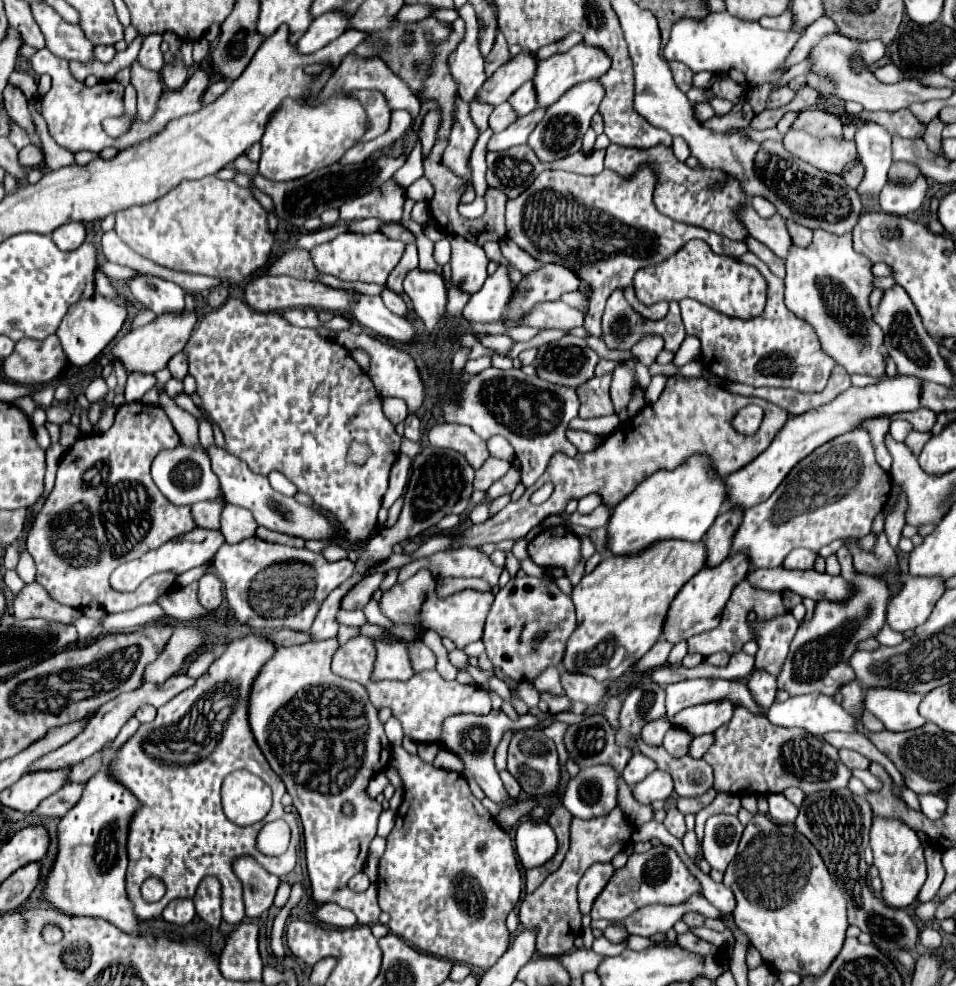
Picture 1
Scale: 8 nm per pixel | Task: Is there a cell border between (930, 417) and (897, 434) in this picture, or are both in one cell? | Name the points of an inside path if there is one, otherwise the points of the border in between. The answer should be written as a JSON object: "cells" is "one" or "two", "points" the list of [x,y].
{"cells":"two","points":[[891,419],[906,420],[907,423],[911,424],[913,431]]}

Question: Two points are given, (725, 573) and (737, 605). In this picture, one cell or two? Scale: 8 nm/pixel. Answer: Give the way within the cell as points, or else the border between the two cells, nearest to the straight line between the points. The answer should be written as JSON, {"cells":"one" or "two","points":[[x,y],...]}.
{"cells":"two","points":[[686,641],[692,636],[713,630],[718,626],[724,606],[730,599],[731,593],[740,582],[745,581]]}

